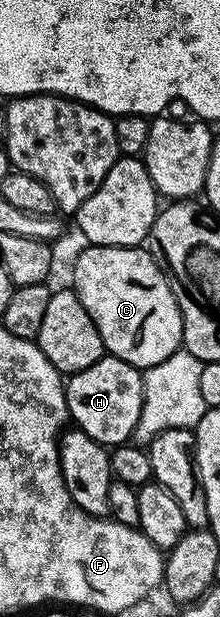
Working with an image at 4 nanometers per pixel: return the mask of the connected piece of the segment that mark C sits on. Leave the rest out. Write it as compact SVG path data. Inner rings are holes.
M83 246L78 260L74 263L74 283L72 289L80 297L84 309L92 317L96 329L102 338L102 346L117 359L124 360L128 365L145 369L152 365L160 365L172 353L182 347L182 314L176 305L176 297L166 280L166 274L156 265L149 250L136 247L99 247Z

